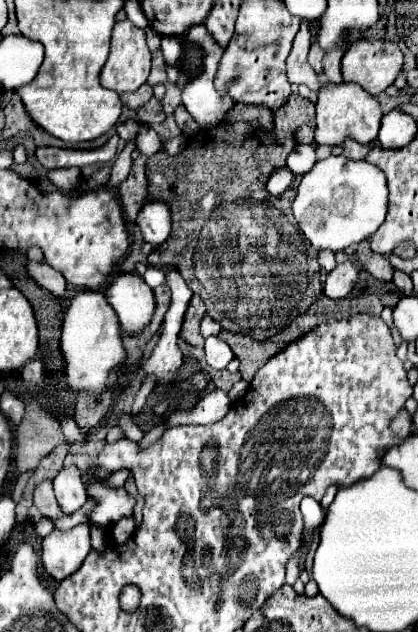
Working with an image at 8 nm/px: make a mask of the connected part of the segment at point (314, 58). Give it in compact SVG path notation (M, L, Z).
M314 39L312 47L310 47L310 53L308 53L308 63L310 63L310 67L316 71L318 76L323 76L322 57L324 57L324 51L318 47L318 43Z

